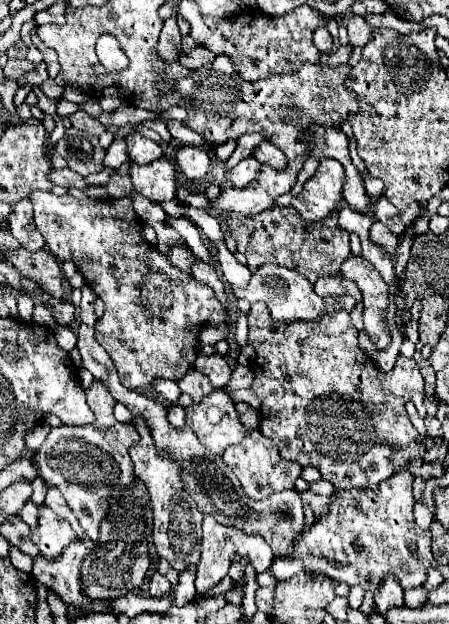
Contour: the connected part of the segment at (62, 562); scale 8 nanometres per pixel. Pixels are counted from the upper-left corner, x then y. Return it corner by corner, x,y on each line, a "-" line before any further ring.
75,538
75,542
71,542
57,560
47,560
39,554
31,574
37,582
47,582
47,586
61,598
79,598
79,606
89,606
95,600
85,598
81,592
79,566
93,546
95,542
91,538

